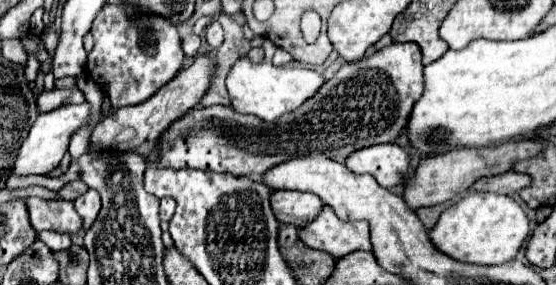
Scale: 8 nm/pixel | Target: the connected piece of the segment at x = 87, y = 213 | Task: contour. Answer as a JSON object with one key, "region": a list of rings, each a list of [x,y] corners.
{"region":[[[89,189],[87,193],[83,193],[81,197],[75,199],[75,209],[77,213],[83,217],[85,221],[85,229],[89,229],[89,225],[93,225],[93,221],[97,219],[97,213],[101,209],[101,199],[99,193],[95,189]]]}

